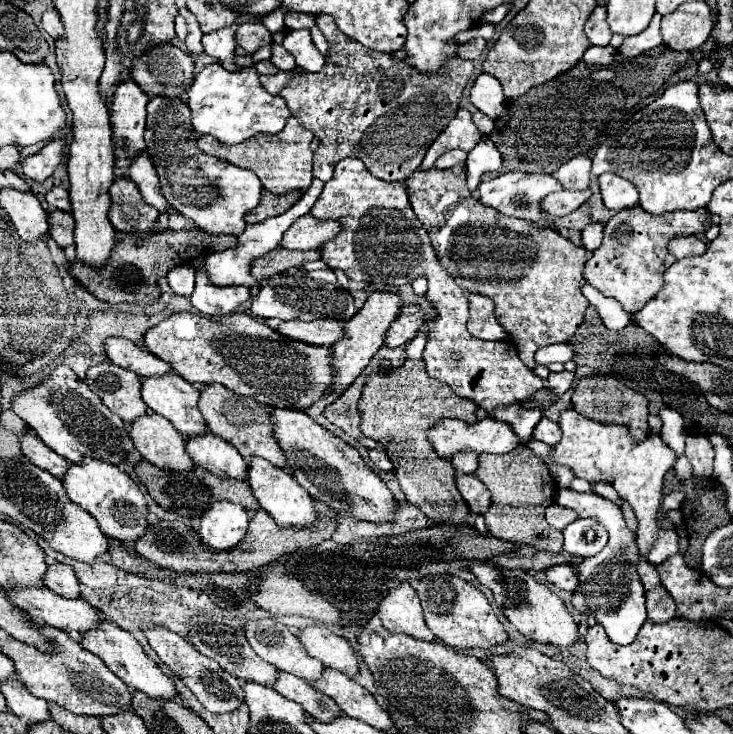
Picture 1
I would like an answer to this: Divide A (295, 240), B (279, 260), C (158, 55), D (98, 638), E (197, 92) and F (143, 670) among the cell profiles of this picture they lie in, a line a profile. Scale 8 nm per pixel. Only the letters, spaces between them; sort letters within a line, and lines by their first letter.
A
B
C
D F
E

